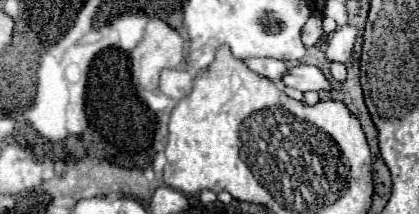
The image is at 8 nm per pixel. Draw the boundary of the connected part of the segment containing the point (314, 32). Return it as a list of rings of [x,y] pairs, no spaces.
[[[310,16],[308,22],[302,28],[304,46],[314,46],[320,36],[322,36],[322,18],[320,16]]]

